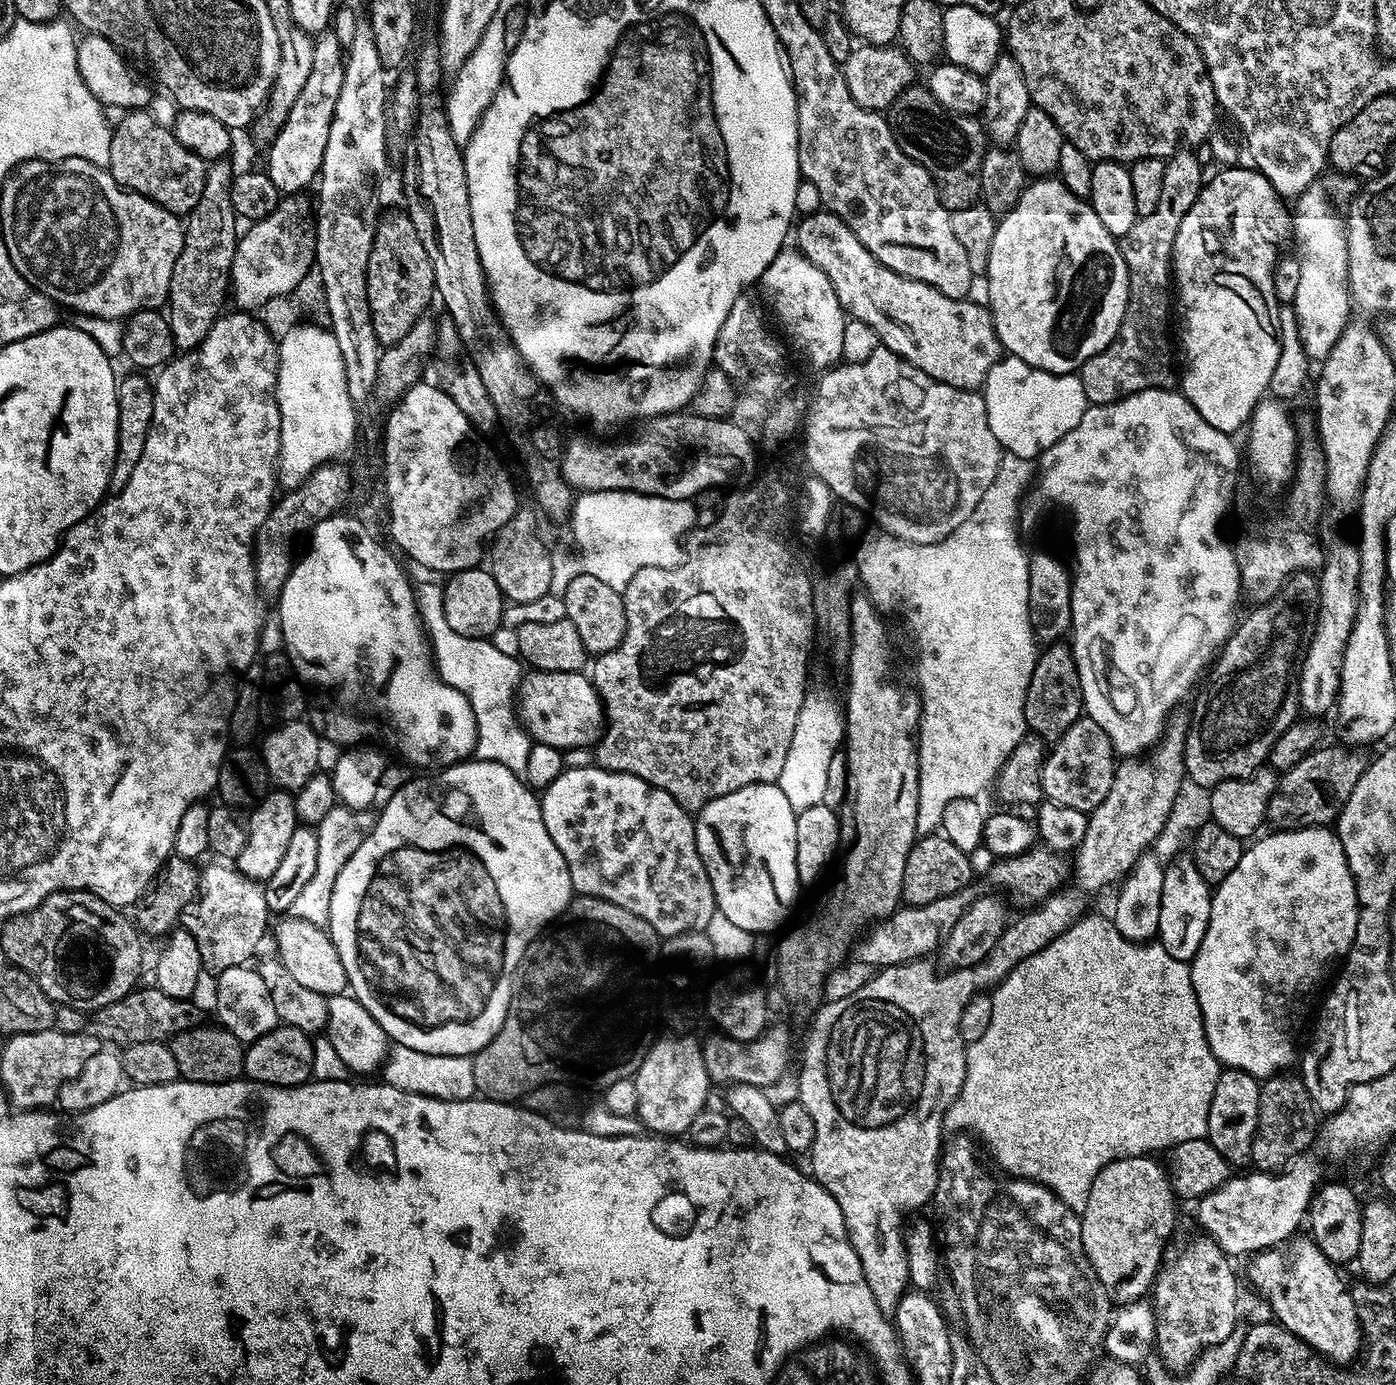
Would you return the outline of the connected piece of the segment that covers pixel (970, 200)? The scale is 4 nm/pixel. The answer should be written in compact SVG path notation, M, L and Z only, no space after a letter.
M911 86L902 90L899 96L886 109L886 119L898 146L911 160L918 162L930 174L942 206L949 212L962 210L980 200L980 171L982 158L986 151L984 125L976 116L963 116L946 110L932 97L926 86Z

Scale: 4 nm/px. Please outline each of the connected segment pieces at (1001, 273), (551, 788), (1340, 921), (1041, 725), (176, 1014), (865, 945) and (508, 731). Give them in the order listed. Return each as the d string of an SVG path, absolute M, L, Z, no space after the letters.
M1036 178L1025 187L1024 192L1018 198L1016 205L1005 216L999 217L994 230L994 242L990 246L990 262L986 273L988 280L988 300L986 307L992 314L992 321L996 327L996 333L1000 339L1001 349L1009 356L1016 356L1022 362L1029 363L1032 367L1041 368L1042 371L1052 373L1075 373L1094 354L1106 350L1110 342L1118 334L1122 326L1122 318L1126 314L1126 302L1128 301L1128 271L1126 262L1120 253L1120 245L1117 237L1102 226L1098 214L1094 214L1092 205L1082 196L1075 196L1067 186L1058 178Z
M568 766L565 767L562 774L558 774L558 778L554 778L554 782L550 782L547 788L543 789L540 796L540 809L542 810L542 822L546 822L546 830L550 830L550 838L554 838L554 846L558 846L558 850L562 850L562 858L566 858L573 893L602 898L606 902L614 902L618 906L622 906L622 910L630 910L630 914L638 914L638 918L642 918L646 922L650 922L650 926L654 926L656 935L661 938L686 934L687 932L705 931L708 923L717 912L714 890L710 886L706 866L698 854L696 826L693 817L681 804L674 802L674 798L670 798L670 794L666 794L666 790L658 790L634 774L611 772L595 766L589 766L589 768Z
M1331 827L1289 828L1287 830L1272 830L1269 833L1269 836L1261 835L1259 839L1252 842L1257 842L1257 844L1249 843L1245 847L1238 866L1234 866L1234 870L1230 870L1230 874L1221 884L1215 885L1214 891L1202 878L1202 874L1198 874L1198 866L1192 860L1191 855L1184 854L1184 856L1178 857L1173 864L1169 863L1165 867L1162 878L1162 914L1158 916L1158 942L1166 950L1166 954L1190 962L1194 994L1198 998L1198 1006L1202 1010L1206 1042L1210 1042L1210 1050L1214 1054L1214 1058L1224 1068L1242 1070L1261 1082L1267 1080L1269 1076L1287 1073L1291 1069L1288 1067L1292 1063L1292 1067L1297 1063L1296 1031L1304 1024L1304 1015L1308 1012L1310 996L1323 980L1328 963L1335 956L1337 958L1346 956L1349 949L1352 948L1358 926L1358 914L1360 913L1354 877L1350 874L1350 866L1346 862L1344 847L1339 836Z
M1063 641L1047 645L1038 655L1030 686L1027 688L1024 717L1028 723L1028 732L1038 735L1045 742L1055 742L1074 726L1084 712L1081 698L1081 680L1077 672L1071 647Z
M157 986L150 988L137 987L130 994L118 998L118 1002L110 1002L110 1006L102 1006L94 1013L91 1021L91 1031L105 1045L112 1046L112 1043L127 1046L134 1042L146 1042L147 1040L171 1041L173 1036L185 1032L187 1028L195 1028L196 1008L191 999L180 999L171 997L164 993Z
M957 890L952 896L938 898L937 901L930 902L928 905L897 908L886 919L873 923L859 937L854 948L855 959L868 964L872 970L879 970L895 964L905 964L911 960L931 957L943 945L950 930L954 930L954 924L962 918L969 904L972 903L973 893L970 894L966 891Z
M438 583L419 584L414 588L416 609L424 622L432 645L436 674L442 682L454 686L470 702L476 719L475 759L498 762L512 772L523 773L532 759L533 739L521 724L518 715L518 689L522 679L522 664L517 657L502 654L491 639L466 638L450 630L444 613L444 589Z

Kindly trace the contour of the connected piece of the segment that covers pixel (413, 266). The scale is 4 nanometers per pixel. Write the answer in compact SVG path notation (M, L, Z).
M396 212L376 225L370 262L366 270L366 294L372 311L374 334L381 346L397 344L406 338L410 326L429 311L428 303L434 300L436 283L434 266L426 249L414 230L414 222L403 212Z

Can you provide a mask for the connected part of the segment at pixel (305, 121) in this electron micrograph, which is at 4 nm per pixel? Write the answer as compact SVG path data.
M331 30L319 33L314 40L314 59L310 75L298 93L297 100L278 134L267 145L266 171L270 182L282 194L300 194L304 188L313 187L320 175L322 158L326 154L326 142L330 139L330 122L334 122L334 106L342 91L342 74L346 52Z

